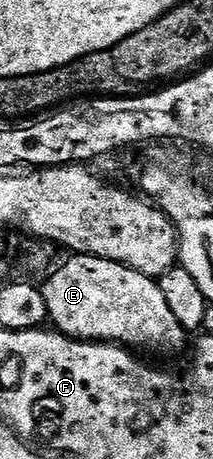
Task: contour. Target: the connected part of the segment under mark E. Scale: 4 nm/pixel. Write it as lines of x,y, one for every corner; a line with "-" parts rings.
71,254
66,258
68,260
59,269
56,267
41,284
48,321
63,335
74,340
130,346
135,350
182,350
183,343
189,340
188,333
183,331
181,322
177,322
173,310
165,303
165,294
161,294
156,277
96,256

